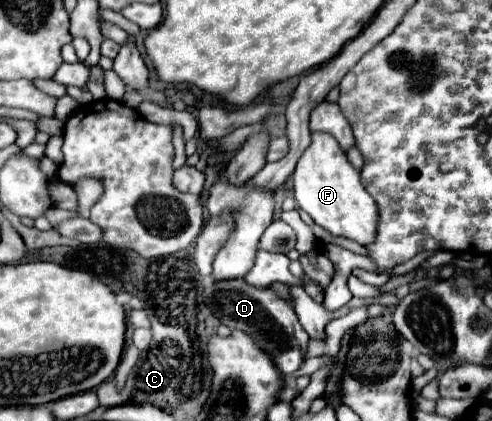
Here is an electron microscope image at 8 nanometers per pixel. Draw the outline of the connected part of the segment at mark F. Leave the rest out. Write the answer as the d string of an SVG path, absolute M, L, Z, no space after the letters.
M312 133L312 143L302 153L292 177L296 203L314 219L314 223L322 225L332 235L352 239L360 245L366 245L370 239L374 239L378 223L378 209L374 199L362 187L360 171L354 169L330 133Z

